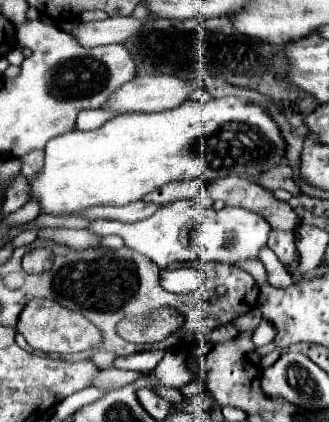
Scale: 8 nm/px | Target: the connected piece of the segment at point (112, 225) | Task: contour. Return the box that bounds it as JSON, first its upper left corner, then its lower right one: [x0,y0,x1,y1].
[89,199,271,269]

